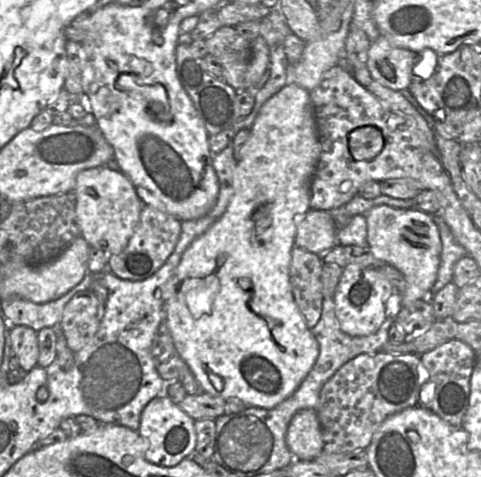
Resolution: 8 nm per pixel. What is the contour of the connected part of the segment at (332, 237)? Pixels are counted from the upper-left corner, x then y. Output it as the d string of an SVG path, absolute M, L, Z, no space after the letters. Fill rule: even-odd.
M309 210L299 218L295 246L323 255L338 243L338 226L333 215L324 210Z

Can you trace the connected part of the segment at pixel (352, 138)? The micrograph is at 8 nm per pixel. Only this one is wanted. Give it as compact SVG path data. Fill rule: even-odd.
M375 126L359 127L349 136L349 151L357 161L372 160L381 152L383 146L383 134Z

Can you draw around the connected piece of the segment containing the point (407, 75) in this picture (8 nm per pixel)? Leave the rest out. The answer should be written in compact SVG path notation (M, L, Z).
M380 35L371 43L366 66L374 80L394 91L408 89L419 53L392 45Z

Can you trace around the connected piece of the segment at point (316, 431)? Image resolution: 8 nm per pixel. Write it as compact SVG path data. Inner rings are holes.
M301 409L291 419L286 443L295 460L312 461L324 450L322 429L316 409Z

